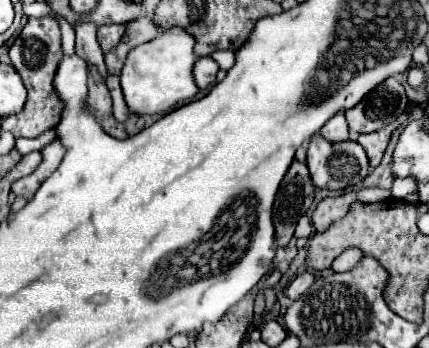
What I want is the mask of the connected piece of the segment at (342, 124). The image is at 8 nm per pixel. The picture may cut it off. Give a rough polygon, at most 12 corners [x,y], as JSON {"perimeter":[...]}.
{"perimeter":[[345,113],[331,117],[319,131],[327,141],[347,141]]}

